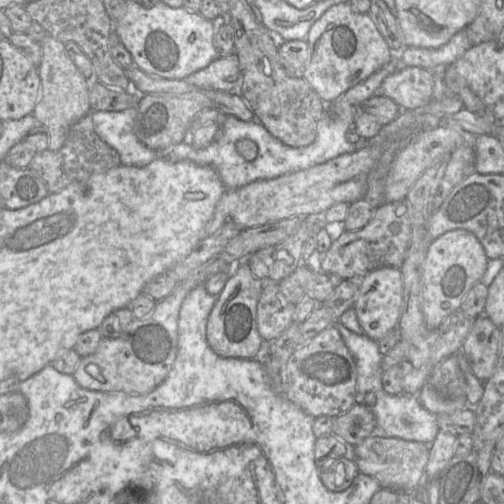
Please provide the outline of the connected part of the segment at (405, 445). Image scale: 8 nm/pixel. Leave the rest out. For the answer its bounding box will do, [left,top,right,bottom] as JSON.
[350,436,429,491]

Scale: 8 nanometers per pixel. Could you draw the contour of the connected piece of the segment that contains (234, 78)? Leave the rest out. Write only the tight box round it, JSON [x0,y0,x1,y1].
[185,52,243,95]

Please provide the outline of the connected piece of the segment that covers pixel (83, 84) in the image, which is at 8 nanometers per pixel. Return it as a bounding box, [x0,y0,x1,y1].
[32,34,91,151]

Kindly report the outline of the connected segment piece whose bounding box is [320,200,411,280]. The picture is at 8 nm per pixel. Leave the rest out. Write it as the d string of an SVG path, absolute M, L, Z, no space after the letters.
M404 200L384 203L376 208L363 228L345 231L332 242L320 260L320 271L346 280L361 279L370 271L383 266L401 268L410 239L411 227Z

